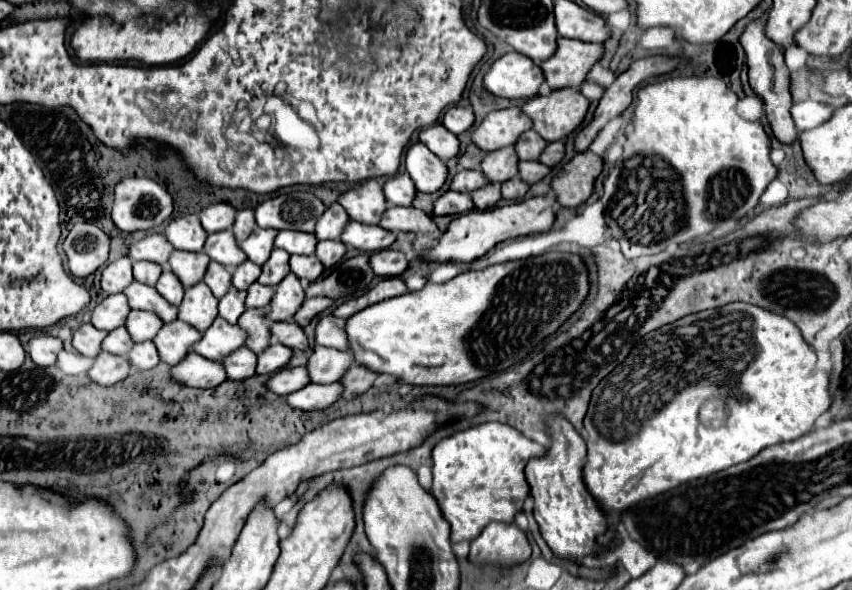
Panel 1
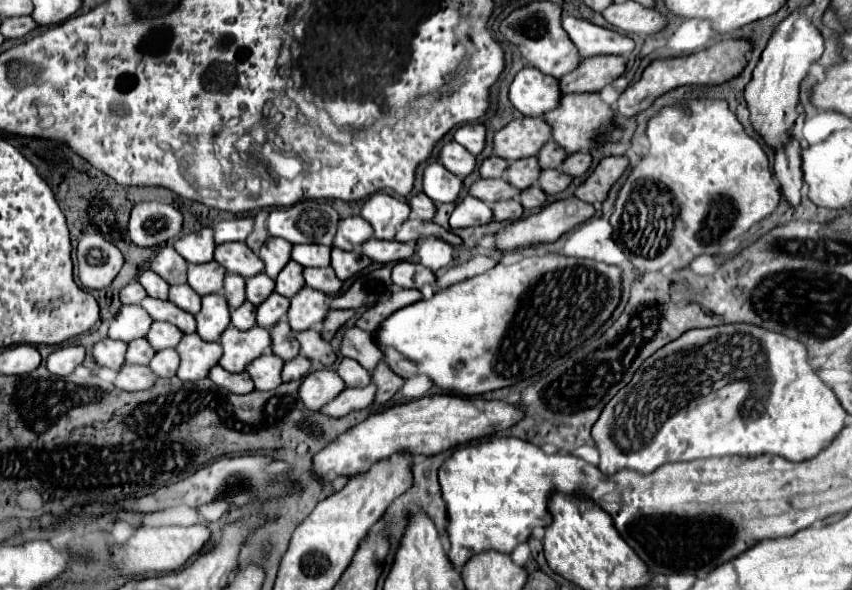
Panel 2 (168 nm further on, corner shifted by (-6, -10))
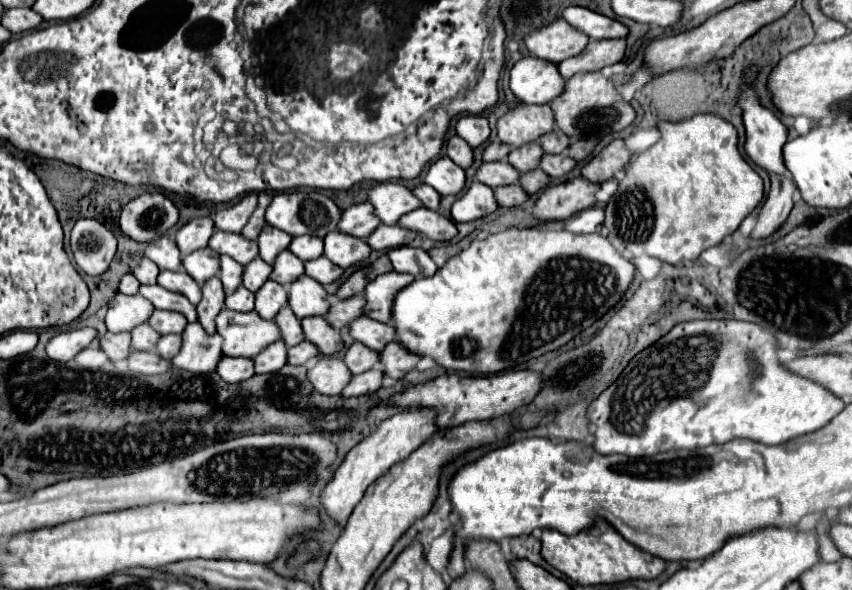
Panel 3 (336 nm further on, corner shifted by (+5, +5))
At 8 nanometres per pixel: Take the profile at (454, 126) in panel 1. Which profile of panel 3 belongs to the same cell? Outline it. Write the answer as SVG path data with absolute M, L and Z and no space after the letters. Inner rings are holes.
M462 116L456 122L456 132L462 136L472 148L478 148L490 136L490 126L484 116Z

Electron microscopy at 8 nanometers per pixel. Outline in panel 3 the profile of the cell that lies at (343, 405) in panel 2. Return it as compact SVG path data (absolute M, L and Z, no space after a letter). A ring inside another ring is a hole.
M372 368L364 374L352 376L348 388L344 388L342 396L362 396L362 394L372 394L376 390L382 388L382 378L384 372L380 372L380 368Z

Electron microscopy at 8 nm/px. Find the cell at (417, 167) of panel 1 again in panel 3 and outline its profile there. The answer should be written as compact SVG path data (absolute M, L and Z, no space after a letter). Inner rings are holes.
M444 156L430 166L426 174L426 182L432 188L436 188L442 196L448 196L448 194L460 194L464 190L466 176L460 166L456 166L450 158Z

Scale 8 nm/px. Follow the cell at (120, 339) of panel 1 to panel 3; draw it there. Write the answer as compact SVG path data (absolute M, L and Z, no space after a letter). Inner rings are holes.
M140 324L132 332L132 348L134 350L154 350L156 340L160 340L160 334L150 328L150 324Z

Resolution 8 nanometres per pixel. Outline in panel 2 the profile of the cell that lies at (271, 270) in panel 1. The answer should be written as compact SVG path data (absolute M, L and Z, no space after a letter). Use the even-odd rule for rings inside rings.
M289 261L275 279L275 283L277 283L275 293L283 295L283 297L293 297L305 285L301 271L303 271L303 267L299 263Z

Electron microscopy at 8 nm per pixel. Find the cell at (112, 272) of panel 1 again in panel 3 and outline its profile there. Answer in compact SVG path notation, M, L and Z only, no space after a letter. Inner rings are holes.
M126 274L126 276L122 278L122 282L120 282L120 292L122 292L122 294L128 294L128 296L138 294L138 288L140 288L140 282L138 282L132 274Z

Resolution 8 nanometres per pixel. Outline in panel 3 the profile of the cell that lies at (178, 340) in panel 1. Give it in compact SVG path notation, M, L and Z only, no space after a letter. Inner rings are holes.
M194 322L188 324L182 332L182 350L178 356L172 358L172 364L176 368L196 372L196 374L208 374L216 370L216 364L224 356L222 352L222 340L218 334L208 336L204 328Z

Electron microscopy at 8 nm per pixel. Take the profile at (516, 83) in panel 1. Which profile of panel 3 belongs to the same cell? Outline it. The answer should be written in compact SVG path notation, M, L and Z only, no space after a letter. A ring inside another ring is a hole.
M522 58L510 70L510 88L520 102L548 104L564 92L566 80L554 62L542 58Z

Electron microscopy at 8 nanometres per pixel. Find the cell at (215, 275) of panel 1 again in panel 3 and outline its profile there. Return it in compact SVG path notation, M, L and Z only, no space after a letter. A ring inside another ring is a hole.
M220 256L220 280L224 284L224 292L232 294L242 284L244 266L228 256Z

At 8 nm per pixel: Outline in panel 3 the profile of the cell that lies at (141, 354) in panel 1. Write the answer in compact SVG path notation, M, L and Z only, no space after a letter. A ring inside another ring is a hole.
M168 334L168 336L162 336L160 342L156 344L156 352L162 356L162 358L174 358L182 348L182 336L176 336L176 334Z

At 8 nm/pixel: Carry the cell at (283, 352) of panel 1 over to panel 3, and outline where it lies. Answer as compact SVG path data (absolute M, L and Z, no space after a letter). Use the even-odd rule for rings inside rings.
M308 340L288 348L288 364L292 364L292 366L308 364L308 362L312 362L318 356L320 356L320 350L316 346L312 346Z

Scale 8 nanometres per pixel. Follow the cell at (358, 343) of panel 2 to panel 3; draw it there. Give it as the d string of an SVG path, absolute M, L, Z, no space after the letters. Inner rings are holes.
M360 316L350 324L350 336L372 350L380 350L384 348L384 344L396 338L396 328L392 324L382 324L378 320Z

